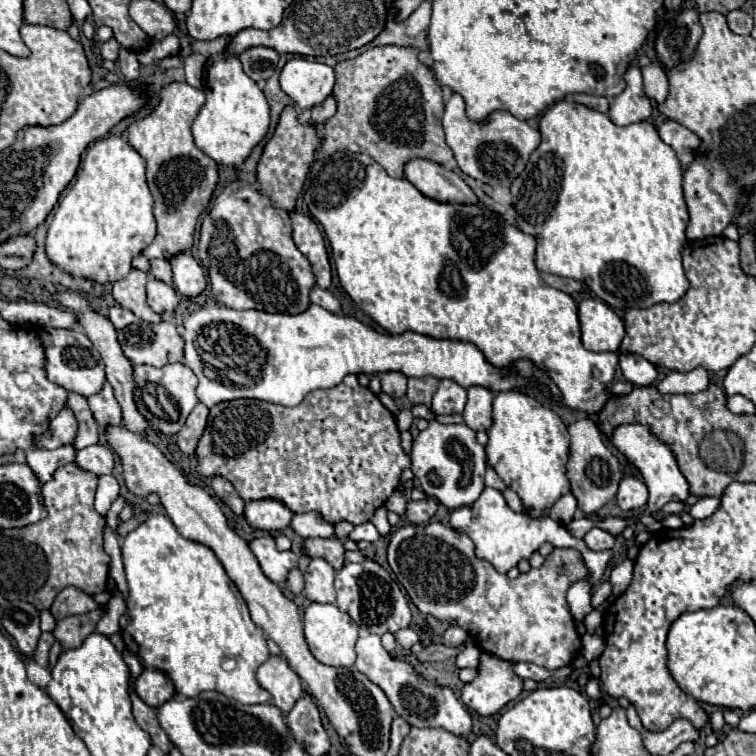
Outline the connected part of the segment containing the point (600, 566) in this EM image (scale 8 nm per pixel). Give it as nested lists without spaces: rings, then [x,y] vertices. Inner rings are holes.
[[[486,487],[486,489],[482,491],[482,495],[478,497],[476,503],[452,511],[452,515],[450,515],[450,525],[452,525],[456,531],[466,533],[466,535],[474,541],[474,545],[476,545],[476,555],[478,555],[480,559],[486,559],[488,563],[492,563],[492,567],[494,567],[498,573],[506,573],[508,569],[516,567],[520,559],[530,559],[530,555],[532,555],[534,551],[538,551],[538,547],[540,547],[542,543],[552,543],[554,547],[574,547],[574,549],[578,549],[578,551],[582,553],[582,557],[584,557],[588,569],[590,569],[590,579],[588,579],[588,581],[578,581],[578,583],[574,583],[574,585],[568,589],[568,605],[570,605],[570,611],[572,611],[574,619],[580,621],[580,623],[584,623],[584,617],[594,611],[592,601],[590,601],[590,599],[592,599],[592,589],[594,589],[596,583],[602,579],[602,575],[604,575],[604,571],[606,571],[606,565],[610,563],[610,559],[612,559],[612,555],[614,555],[612,549],[606,549],[606,551],[592,551],[592,549],[588,549],[588,545],[584,543],[584,539],[578,539],[578,537],[570,535],[562,523],[556,523],[556,521],[552,521],[550,517],[544,517],[544,519],[536,521],[536,519],[532,519],[532,517],[528,517],[528,515],[524,515],[524,513],[512,511],[512,509],[506,505],[502,493],[496,491],[496,489],[490,489],[490,487]]]

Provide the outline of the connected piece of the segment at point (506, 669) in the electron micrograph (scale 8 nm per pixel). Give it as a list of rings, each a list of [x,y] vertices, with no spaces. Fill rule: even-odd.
[[[482,651],[478,677],[462,689],[462,701],[478,715],[496,715],[510,701],[520,697],[522,679],[512,671],[512,663]]]

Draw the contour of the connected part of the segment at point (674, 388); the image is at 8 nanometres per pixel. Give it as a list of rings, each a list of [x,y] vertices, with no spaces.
[[[698,367],[694,371],[688,373],[678,373],[672,371],[668,373],[658,385],[656,389],[662,395],[674,395],[674,393],[698,393],[704,391],[708,387],[708,371]]]

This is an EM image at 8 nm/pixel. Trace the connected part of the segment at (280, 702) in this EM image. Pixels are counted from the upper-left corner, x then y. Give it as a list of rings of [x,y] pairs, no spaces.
[[[270,657],[258,669],[258,683],[272,695],[272,703],[288,715],[294,703],[302,697],[302,683],[300,677],[288,667],[286,659]]]

